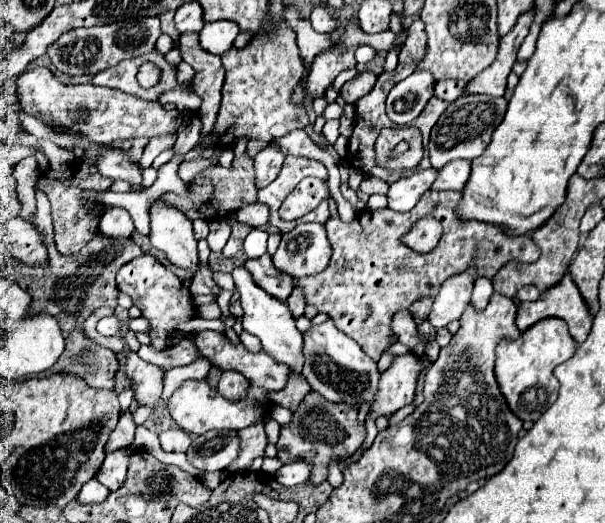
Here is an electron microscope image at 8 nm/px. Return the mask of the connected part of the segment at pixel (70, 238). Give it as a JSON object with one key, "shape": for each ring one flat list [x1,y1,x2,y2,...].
{"shape":[[74,160,70,166,70,176,50,176,50,174,42,174,38,178,38,188,42,188,52,204,52,220,54,220,54,242,60,254,76,254,80,252,80,248,84,248,90,238,94,236,96,230,96,216,90,214,90,210,84,206,86,202,96,202,94,194,90,192,100,192,100,190,108,190,112,184,110,178,102,178,98,172,94,172,94,166,90,166,90,162,82,162,82,160]]}

